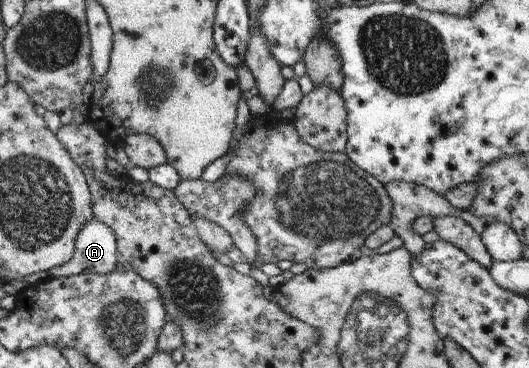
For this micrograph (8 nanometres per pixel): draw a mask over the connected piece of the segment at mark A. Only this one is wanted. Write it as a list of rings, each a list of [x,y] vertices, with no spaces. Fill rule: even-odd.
[[[88,220],[74,238],[72,258],[63,265],[50,268],[50,277],[67,277],[80,273],[110,274],[119,259],[115,236],[103,222]]]

